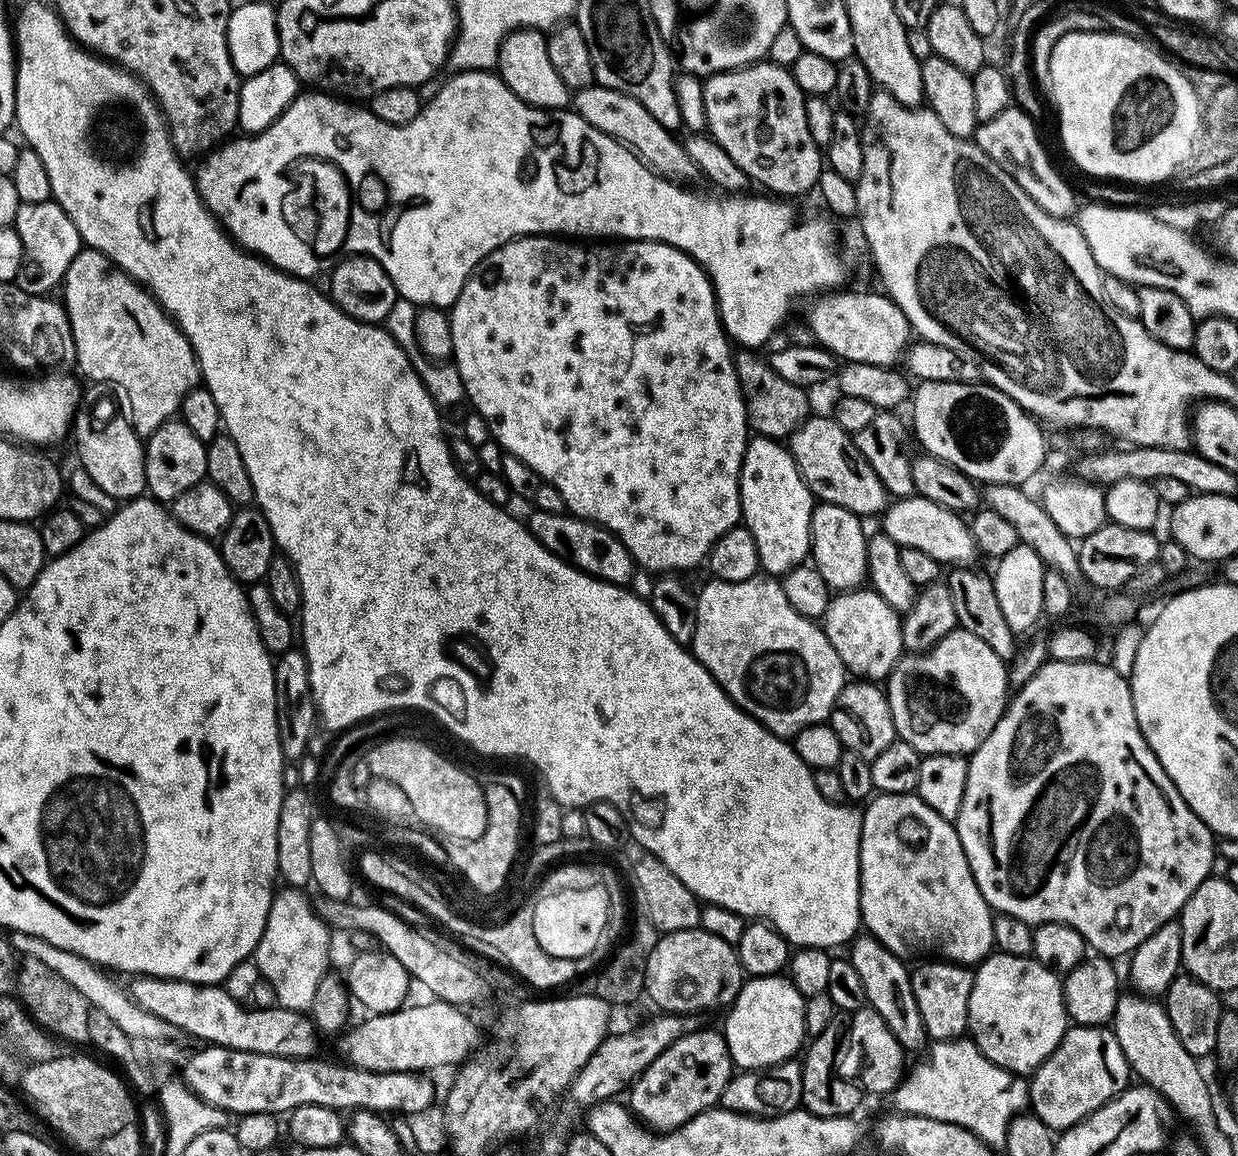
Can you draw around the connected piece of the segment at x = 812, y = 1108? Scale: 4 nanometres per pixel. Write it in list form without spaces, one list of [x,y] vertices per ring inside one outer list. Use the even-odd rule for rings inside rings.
[[[838,1010],[831,1018],[829,1025],[822,1030],[822,1034],[813,1037],[813,1040],[807,1045],[808,1050],[805,1049],[806,1060],[803,1060],[801,1065],[803,1070],[801,1105],[805,1111],[815,1116],[842,1117],[855,1115],[855,1111],[864,1098],[863,1088],[857,1081],[852,1080],[850,1082],[836,1072],[837,1060],[844,1057],[848,1052],[851,1053],[854,1046],[851,1040],[851,1024],[851,1015]]]

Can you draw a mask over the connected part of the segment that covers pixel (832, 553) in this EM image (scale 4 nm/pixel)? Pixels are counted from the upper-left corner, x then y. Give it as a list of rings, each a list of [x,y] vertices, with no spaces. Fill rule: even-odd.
[[[820,504],[816,510],[816,559],[814,567],[826,578],[826,586],[837,597],[864,594],[873,587],[872,558],[874,536],[864,525],[865,517],[842,506]]]

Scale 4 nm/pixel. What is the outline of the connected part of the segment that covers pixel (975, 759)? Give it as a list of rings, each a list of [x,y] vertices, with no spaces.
[[[1103,659],[1090,662],[1049,660],[1042,674],[1034,678],[1030,690],[1022,694],[1020,701],[1007,715],[996,721],[985,740],[968,753],[966,794],[962,794],[962,806],[954,823],[966,866],[970,866],[970,874],[974,878],[974,886],[978,886],[978,894],[982,894],[982,902],[986,902],[993,917],[1022,922],[1022,926],[1033,930],[1047,924],[1070,926],[1070,930],[1078,930],[1078,934],[1082,934],[1086,946],[1095,955],[1124,958],[1166,923],[1175,921],[1190,894],[1194,894],[1200,883],[1211,876],[1211,860],[1218,853],[1218,844],[1214,833],[1193,814],[1182,794],[1178,794],[1174,782],[1170,782],[1166,770],[1162,770],[1154,750],[1150,750],[1136,721],[1125,673],[1121,669],[1119,672],[1112,664],[1104,663]]]

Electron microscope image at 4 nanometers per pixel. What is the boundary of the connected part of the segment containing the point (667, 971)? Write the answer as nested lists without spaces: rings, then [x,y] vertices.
[[[682,930],[681,932],[666,932],[655,941],[656,949],[650,953],[650,958],[646,962],[646,982],[644,983],[644,991],[647,999],[652,999],[657,1004],[661,1013],[701,1013],[708,1014],[711,1008],[727,1009],[732,1001],[736,999],[740,993],[740,987],[743,986],[746,979],[746,973],[740,967],[740,959],[736,956],[736,949],[726,946],[726,942],[722,942],[722,938],[714,938],[709,932],[703,930]]]

